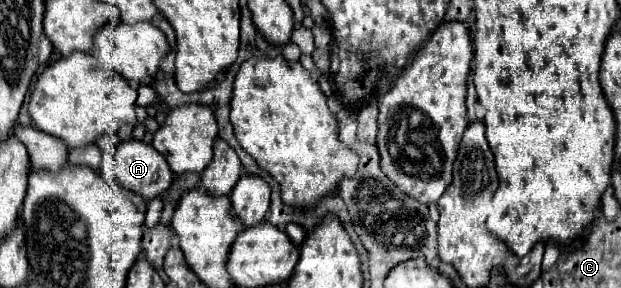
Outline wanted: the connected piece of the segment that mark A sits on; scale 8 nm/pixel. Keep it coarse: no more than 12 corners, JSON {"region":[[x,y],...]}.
{"region":[[120,142],[118,184],[146,200],[174,180],[164,156],[144,142]]}

